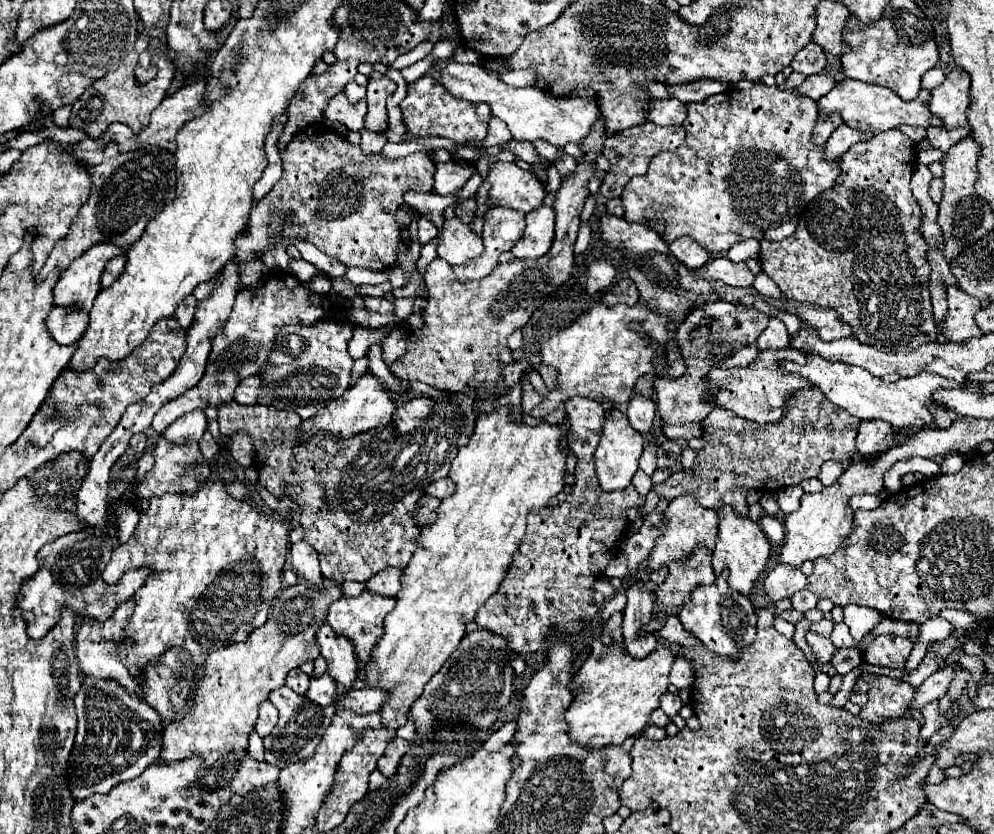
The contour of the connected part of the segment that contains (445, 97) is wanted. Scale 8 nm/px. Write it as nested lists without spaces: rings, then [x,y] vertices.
[[[422,76],[408,84],[408,94],[400,102],[402,118],[410,136],[446,136],[458,144],[480,142],[486,138],[488,120],[492,118],[490,106],[484,102],[468,102],[464,98],[452,96],[436,78]]]

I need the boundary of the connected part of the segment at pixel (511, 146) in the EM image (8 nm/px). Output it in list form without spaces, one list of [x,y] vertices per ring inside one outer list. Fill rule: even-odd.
[[[508,140],[506,144],[500,144],[502,150],[508,150],[512,154],[516,154],[520,160],[526,160],[528,164],[534,164],[534,162],[542,162],[542,164],[550,164],[546,158],[542,158],[536,148],[532,146],[532,142],[518,142],[518,140]]]

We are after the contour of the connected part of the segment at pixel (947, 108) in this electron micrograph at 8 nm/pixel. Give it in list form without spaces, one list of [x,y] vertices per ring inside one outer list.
[[[956,68],[946,74],[944,84],[932,90],[930,110],[944,120],[946,128],[968,126],[966,110],[970,104],[971,79],[964,70]]]

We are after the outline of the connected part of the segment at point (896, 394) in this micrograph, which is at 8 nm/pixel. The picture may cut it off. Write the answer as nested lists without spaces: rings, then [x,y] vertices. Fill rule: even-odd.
[[[812,354],[806,356],[806,364],[796,362],[782,362],[782,370],[796,372],[816,388],[820,388],[830,402],[848,410],[852,416],[860,420],[886,420],[892,424],[894,430],[922,430],[922,428],[936,428],[932,408],[944,408],[934,400],[934,392],[940,388],[960,388],[962,384],[942,378],[938,374],[918,374],[912,378],[900,378],[898,382],[886,384],[878,376],[866,372],[860,366],[848,366],[842,362],[826,362],[822,358],[814,358]]]

